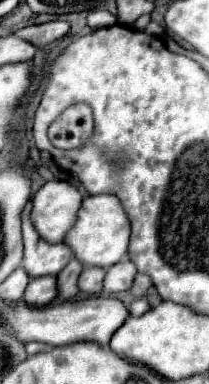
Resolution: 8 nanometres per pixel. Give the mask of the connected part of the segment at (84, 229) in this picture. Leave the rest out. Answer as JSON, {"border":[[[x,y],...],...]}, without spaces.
{"border":[[[96,195],[96,197],[86,197],[76,213],[72,229],[66,233],[62,243],[70,247],[72,255],[84,265],[84,267],[94,267],[94,265],[106,265],[112,267],[126,255],[128,247],[128,237],[130,237],[130,223],[126,219],[126,213],[122,211],[122,205],[118,203],[116,195]]]}

